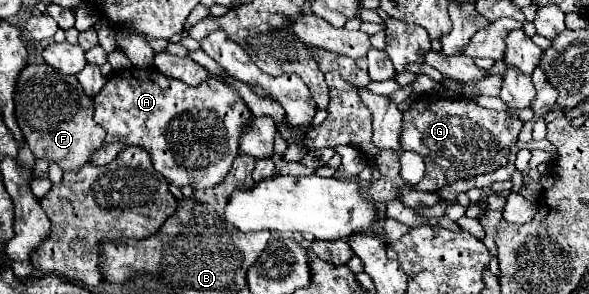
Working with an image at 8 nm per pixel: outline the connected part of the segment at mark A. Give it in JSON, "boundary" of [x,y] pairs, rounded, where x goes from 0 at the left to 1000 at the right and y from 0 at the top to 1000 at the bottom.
{"boundary":[[[263,231],[192,238],[158,354],[161,415],[182,442],[182,463],[151,551],[178,565],[195,544],[205,503],[236,497],[250,510],[260,571],[301,639],[372,626],[406,524],[406,469],[426,395],[413,333],[385,279],[348,265],[328,299]]]}

